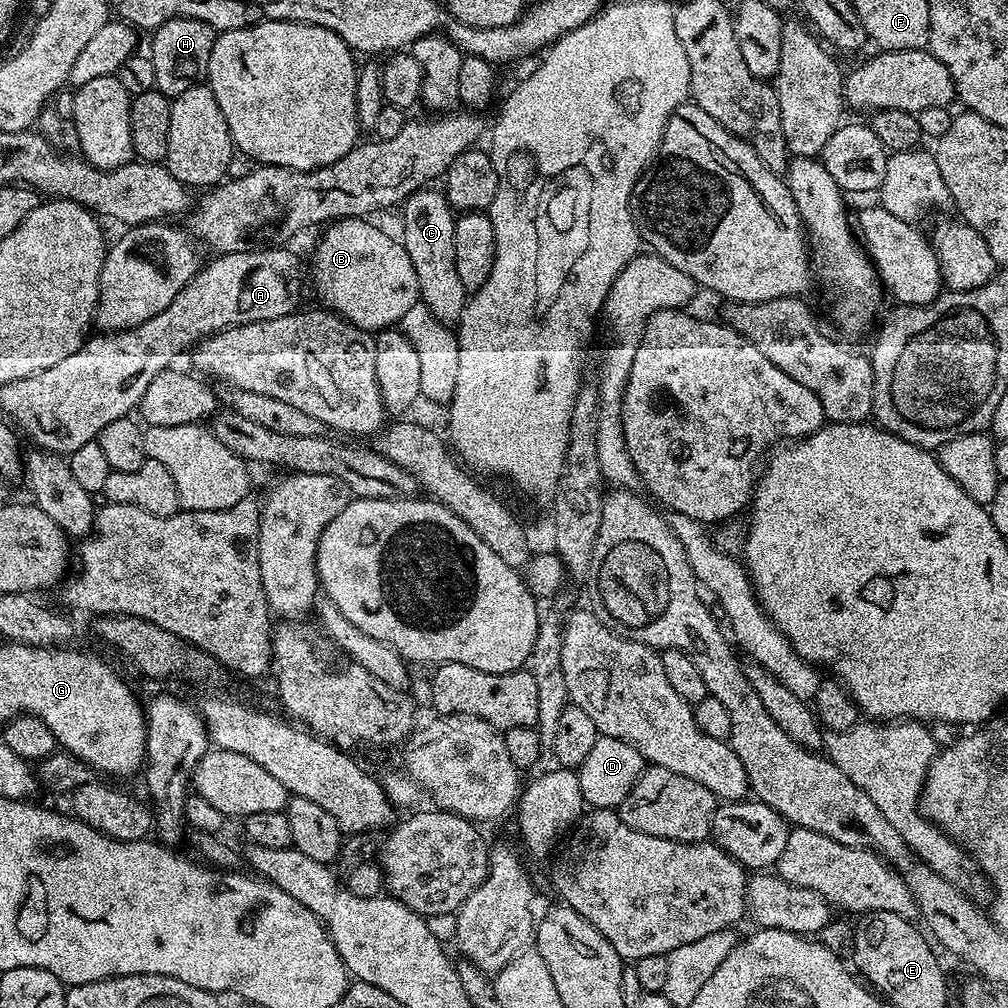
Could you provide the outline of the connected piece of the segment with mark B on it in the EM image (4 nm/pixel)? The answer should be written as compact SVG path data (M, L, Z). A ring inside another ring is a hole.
M341 218L333 220L323 229L320 241L316 244L316 253L312 256L312 284L316 287L316 296L327 311L339 314L364 332L375 334L385 328L399 325L400 319L418 303L418 274L414 274L414 262L406 254L403 243L388 232L383 232L368 218Z

